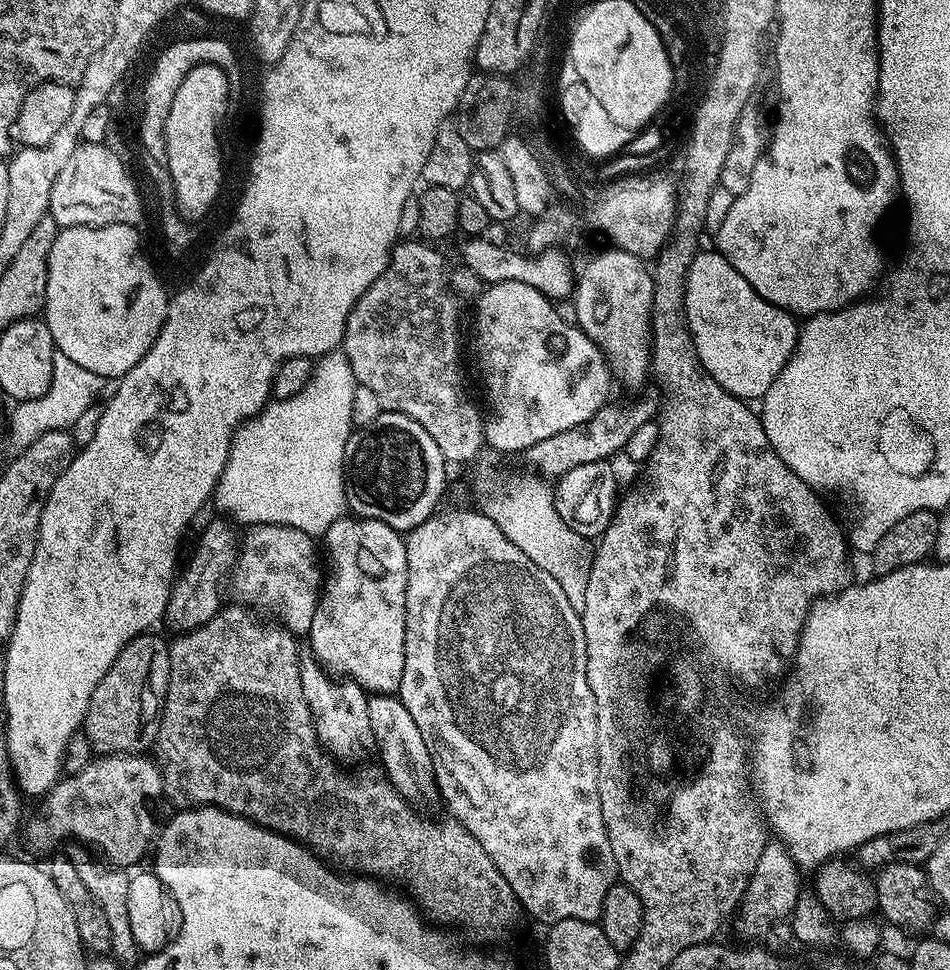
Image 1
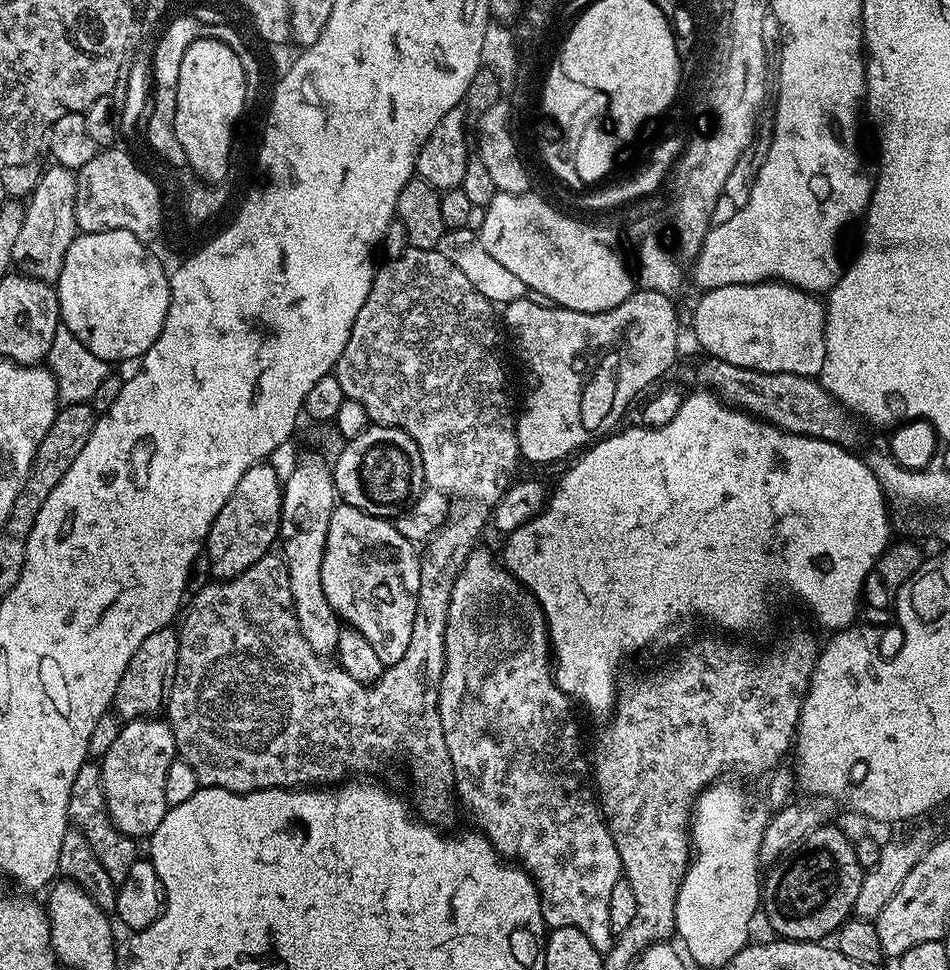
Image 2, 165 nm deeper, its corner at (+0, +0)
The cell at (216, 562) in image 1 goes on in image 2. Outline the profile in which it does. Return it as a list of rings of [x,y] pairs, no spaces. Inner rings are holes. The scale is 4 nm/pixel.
[[[271,463],[255,464],[234,486],[234,494],[226,498],[226,506],[218,510],[218,518],[210,526],[210,534],[206,541],[206,557],[217,581],[223,582],[242,574],[258,558],[269,555],[273,551],[272,543],[277,543],[280,535],[280,511],[284,490],[282,478]]]

